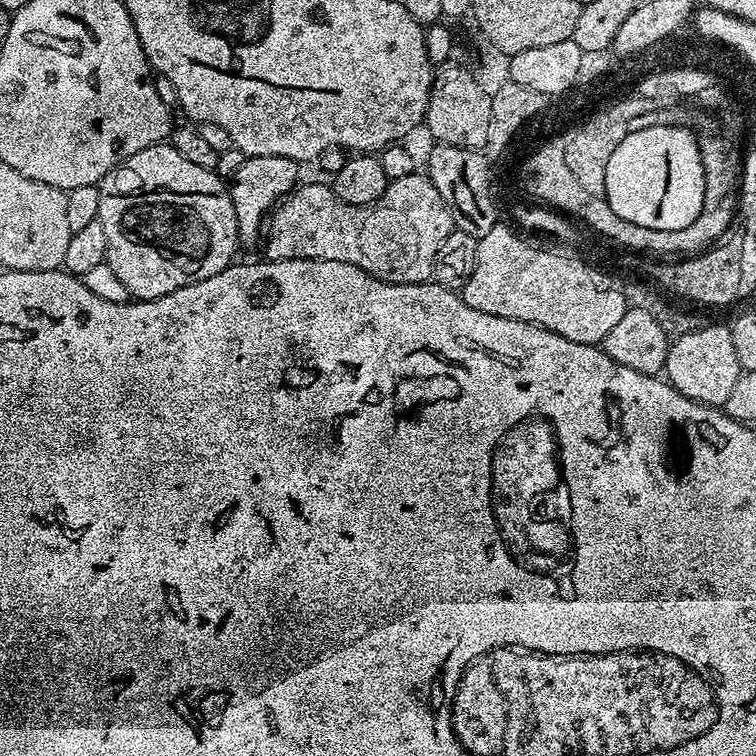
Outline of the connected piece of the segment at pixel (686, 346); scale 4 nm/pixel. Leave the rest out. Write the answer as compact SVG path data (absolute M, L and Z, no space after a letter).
M708 322L704 327L677 336L669 343L663 375L669 384L697 404L723 406L726 398L730 398L730 390L734 382L738 382L741 371L738 354L734 351L731 327L727 323Z

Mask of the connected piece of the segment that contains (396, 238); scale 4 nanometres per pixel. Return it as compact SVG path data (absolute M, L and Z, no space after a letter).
M417 170L406 174L406 178L389 180L386 190L375 202L362 206L342 202L327 183L303 184L280 200L266 221L262 245L267 259L350 262L358 266L358 270L366 270L366 274L387 284L427 284L432 280L434 254L438 254L442 242L450 238L454 225L452 211L438 194L438 186L434 186L432 179L423 171Z

